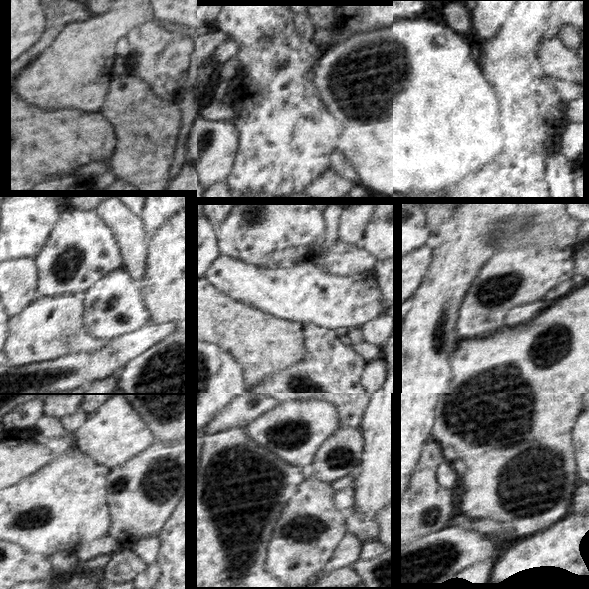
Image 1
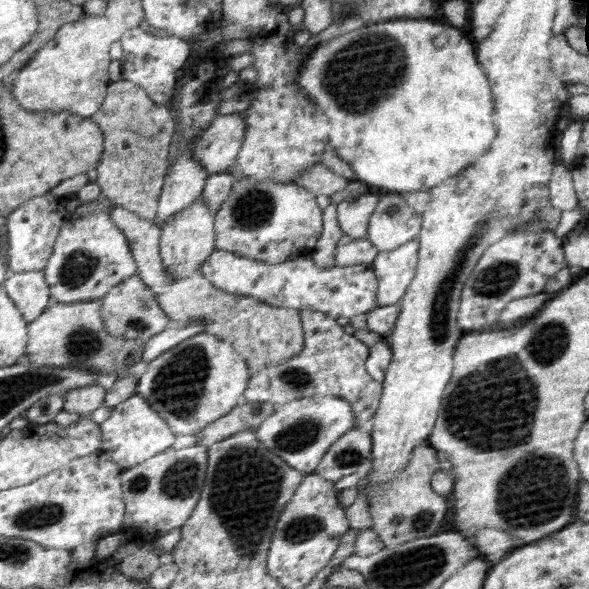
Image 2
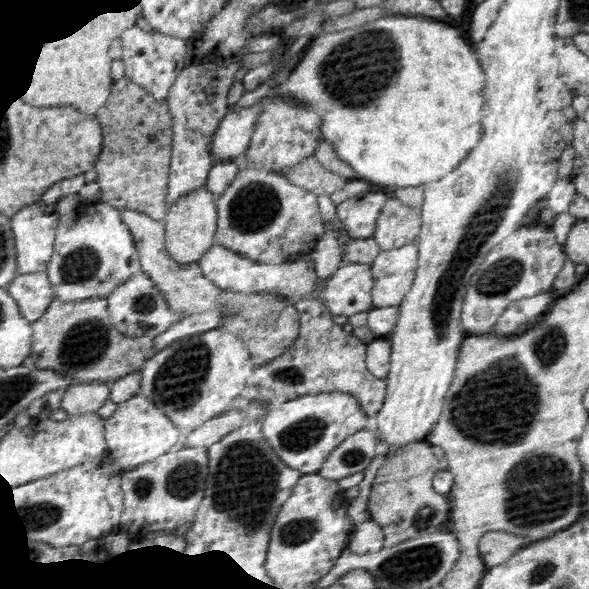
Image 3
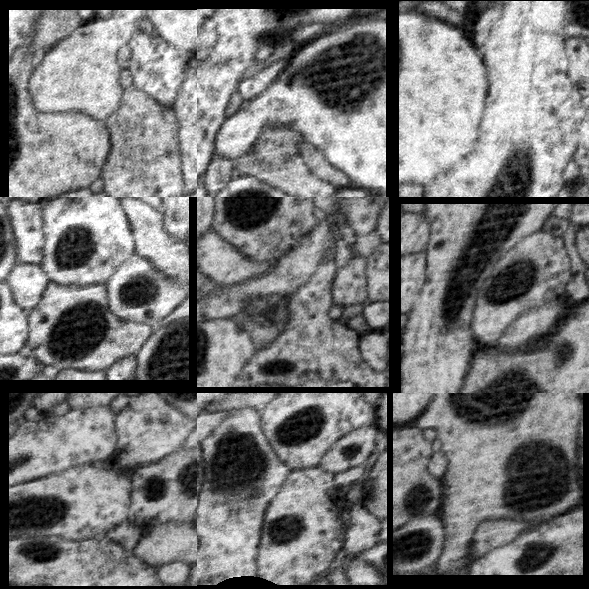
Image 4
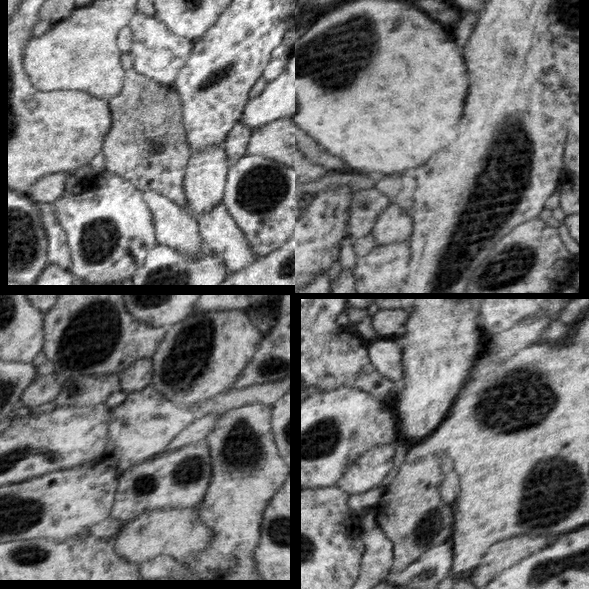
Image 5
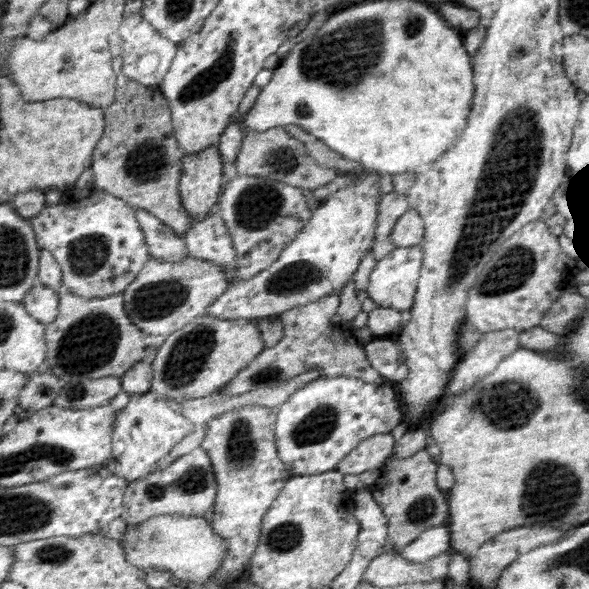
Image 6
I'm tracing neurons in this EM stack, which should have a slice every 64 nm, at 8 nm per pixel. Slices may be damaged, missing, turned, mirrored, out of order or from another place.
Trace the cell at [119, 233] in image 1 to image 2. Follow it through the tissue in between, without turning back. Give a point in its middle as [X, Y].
[264, 335]

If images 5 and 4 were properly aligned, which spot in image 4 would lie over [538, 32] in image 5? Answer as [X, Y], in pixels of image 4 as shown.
[554, 33]

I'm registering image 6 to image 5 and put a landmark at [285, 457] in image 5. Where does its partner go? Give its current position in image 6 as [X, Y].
[286, 462]

